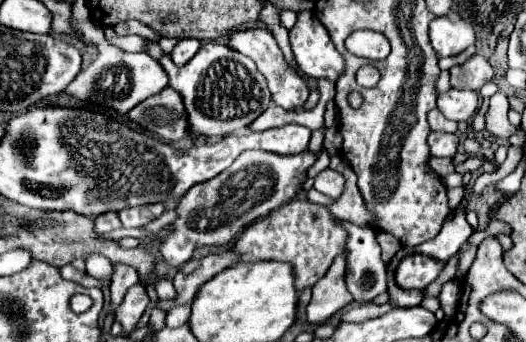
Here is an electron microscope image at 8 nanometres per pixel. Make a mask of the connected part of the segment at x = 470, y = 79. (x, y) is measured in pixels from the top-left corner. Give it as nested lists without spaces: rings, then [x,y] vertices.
[[[475,55],[469,61],[465,61],[463,65],[453,67],[449,71],[449,75],[451,75],[451,87],[479,91],[487,81],[491,81],[493,67],[489,65],[489,61],[485,57]]]

